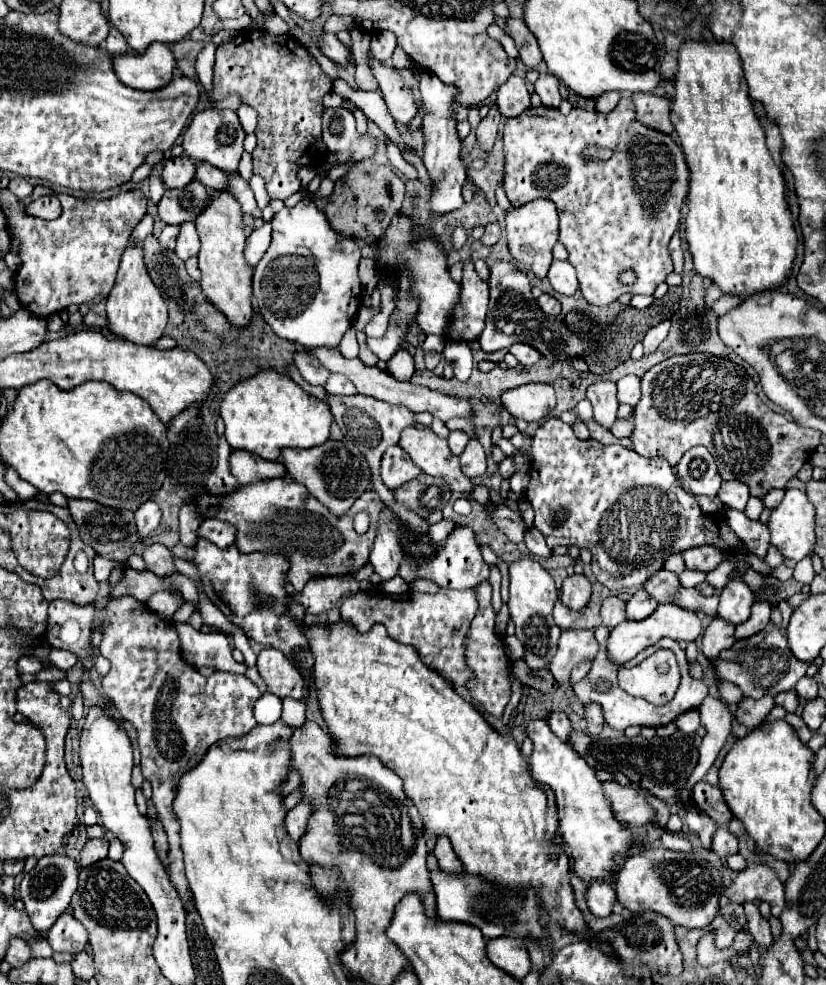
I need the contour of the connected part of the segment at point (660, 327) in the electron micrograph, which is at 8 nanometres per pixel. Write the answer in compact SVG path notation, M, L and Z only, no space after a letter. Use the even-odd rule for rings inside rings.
M668 319L668 323L658 323L656 327L652 327L652 329L646 333L646 337L644 337L644 341L642 341L646 355L650 355L652 351L658 349L658 345L662 343L662 339L668 335L668 329L670 329L670 319Z

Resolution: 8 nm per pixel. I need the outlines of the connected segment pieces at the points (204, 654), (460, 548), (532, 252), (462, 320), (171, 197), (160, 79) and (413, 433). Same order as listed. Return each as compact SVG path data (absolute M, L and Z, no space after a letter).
M174 621L176 633L182 643L182 657L188 665L200 669L200 667L214 667L218 671L230 671L230 673L244 673L248 669L246 663L236 663L232 657L232 649L228 643L228 637L220 631L200 633L192 629L188 623Z
M458 527L454 529L448 539L442 543L442 547L438 549L438 555L428 561L417 566L411 560L402 560L399 567L398 575L412 583L416 579L432 579L438 587L448 587L448 589L472 589L478 583L488 579L488 563L482 559L482 553L478 549L478 543L474 539L474 533L470 527Z
M536 199L524 207L510 207L506 211L506 239L510 255L516 263L530 269L538 279L544 279L552 263L552 247L558 241L558 211L548 199Z
M464 261L462 297L452 313L448 339L452 341L474 341L484 329L484 317L488 307L488 283L482 281L472 261Z
M194 179L182 189L166 189L156 209L158 217L164 223L180 225L184 221L194 221L198 213L206 207L206 201L208 201L208 189Z
M152 43L144 55L124 53L112 55L112 67L120 83L140 91L154 91L164 87L174 77L174 55L168 45Z
M408 427L402 431L398 445L410 455L412 463L420 467L422 473L444 479L452 491L468 493L472 489L472 481L460 471L458 457L452 455L446 439L438 437L434 431Z

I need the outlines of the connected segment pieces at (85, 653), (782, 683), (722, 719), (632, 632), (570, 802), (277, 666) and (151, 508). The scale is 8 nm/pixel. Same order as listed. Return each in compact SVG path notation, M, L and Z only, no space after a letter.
M54 600L48 607L48 643L54 648L72 651L84 661L92 659L96 655L96 649L90 643L94 623L95 603L78 607L70 601Z
M770 621L766 631L756 633L748 639L738 639L728 651L722 651L716 659L716 663L710 663L720 679L726 679L742 689L746 697L762 699L764 695L776 697L782 691L794 689L800 677L804 677L808 663L796 659L792 651L788 649L788 643L780 629Z
M708 695L698 711L700 711L700 723L702 727L706 727L706 735L702 737L700 759L692 775L688 777L686 789L692 789L698 781L704 779L708 769L714 765L722 745L730 737L730 725L732 725L732 713L726 707L726 703L722 703L720 699L714 699Z
M658 605L658 611L654 611L650 617L646 617L642 621L624 621L618 627L614 627L610 631L610 637L604 645L604 649L606 649L610 663L616 665L618 669L622 669L626 661L630 661L636 653L640 653L648 645L654 645L662 637L670 637L674 641L688 641L690 643L690 641L696 641L696 637L700 633L702 633L702 621L698 619L696 613L682 609L678 605Z
M536 719L528 725L528 737L534 743L534 753L528 759L532 777L546 783L558 801L560 835L574 859L574 873L584 881L608 877L614 871L614 855L628 853L634 847L630 833L614 819L610 803L604 799L602 783L596 779L594 769L568 745L562 743L546 721Z
M262 649L256 667L272 695L280 699L304 697L304 677L282 651Z
M150 499L136 511L136 525L140 537L148 537L160 525L160 507Z

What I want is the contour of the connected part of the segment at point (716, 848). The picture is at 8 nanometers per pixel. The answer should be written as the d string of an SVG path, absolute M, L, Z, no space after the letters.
M718 827L718 831L714 833L714 839L712 839L712 847L708 849L710 855L716 855L720 859L732 855L732 853L738 853L738 839L736 835L732 835L728 831L728 827Z

